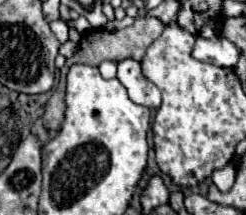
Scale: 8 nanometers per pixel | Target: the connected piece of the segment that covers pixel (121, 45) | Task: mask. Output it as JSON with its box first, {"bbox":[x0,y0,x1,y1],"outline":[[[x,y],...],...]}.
{"bbox":[65,17,163,67],"outline":[[[143,17],[143,19],[137,19],[133,25],[129,27],[123,27],[119,31],[107,31],[107,29],[97,29],[97,31],[91,31],[91,33],[85,33],[79,41],[79,49],[73,57],[67,59],[65,67],[73,65],[73,63],[85,63],[85,65],[93,65],[97,67],[101,61],[109,59],[109,61],[121,61],[121,59],[137,59],[141,61],[147,47],[163,33],[163,23],[155,17]]]}

